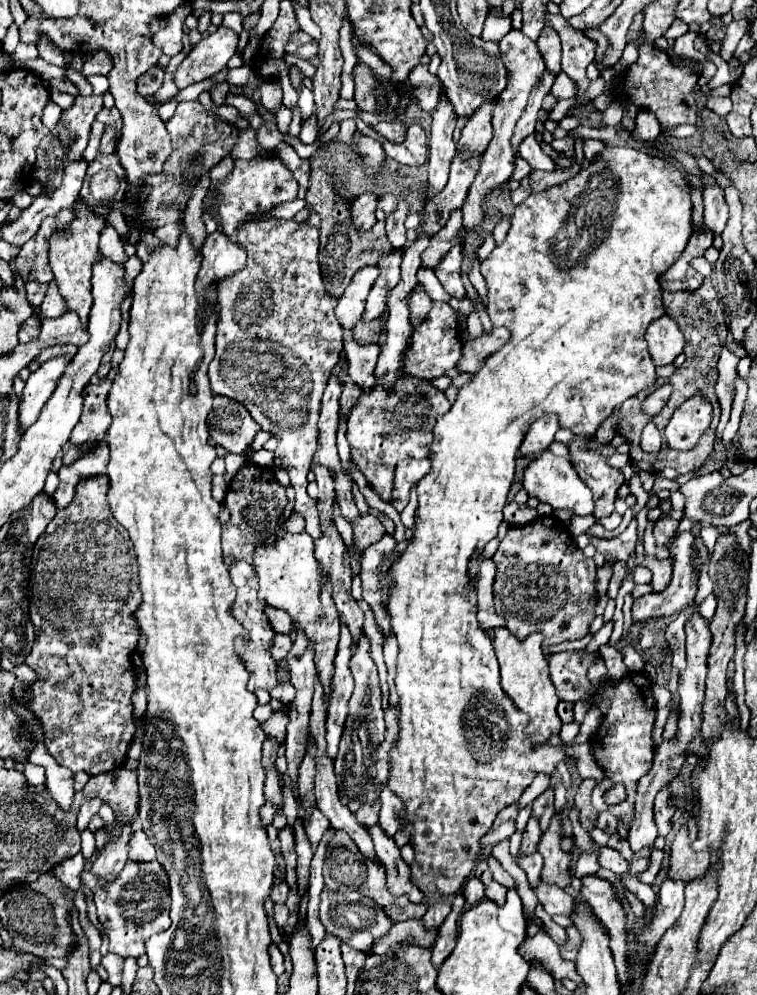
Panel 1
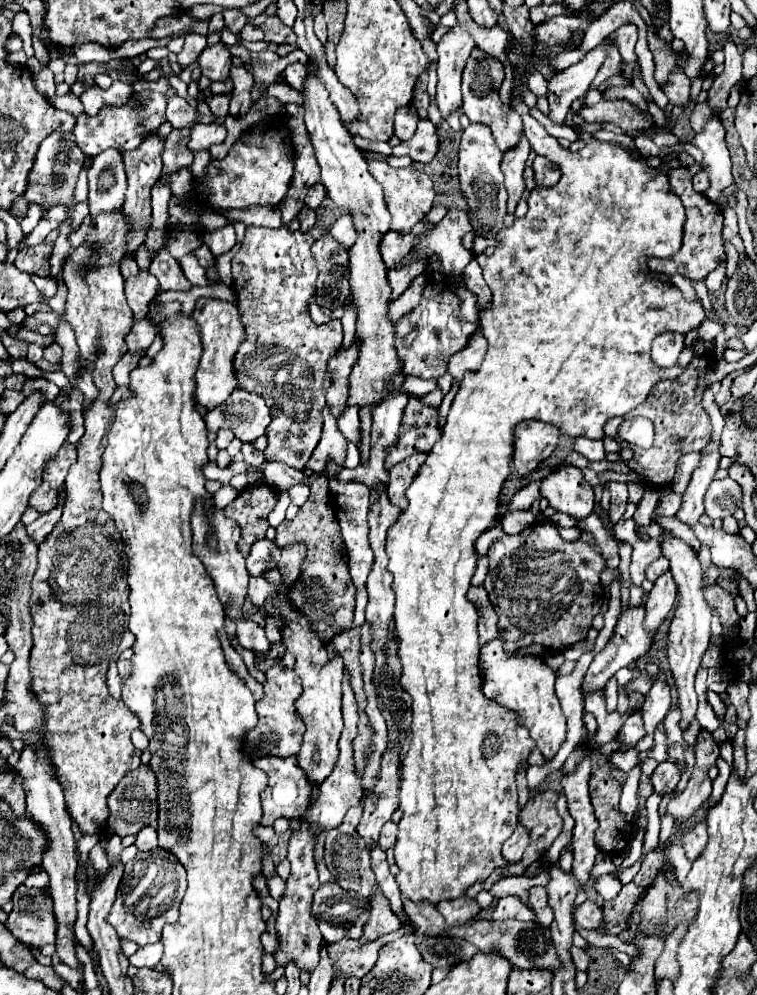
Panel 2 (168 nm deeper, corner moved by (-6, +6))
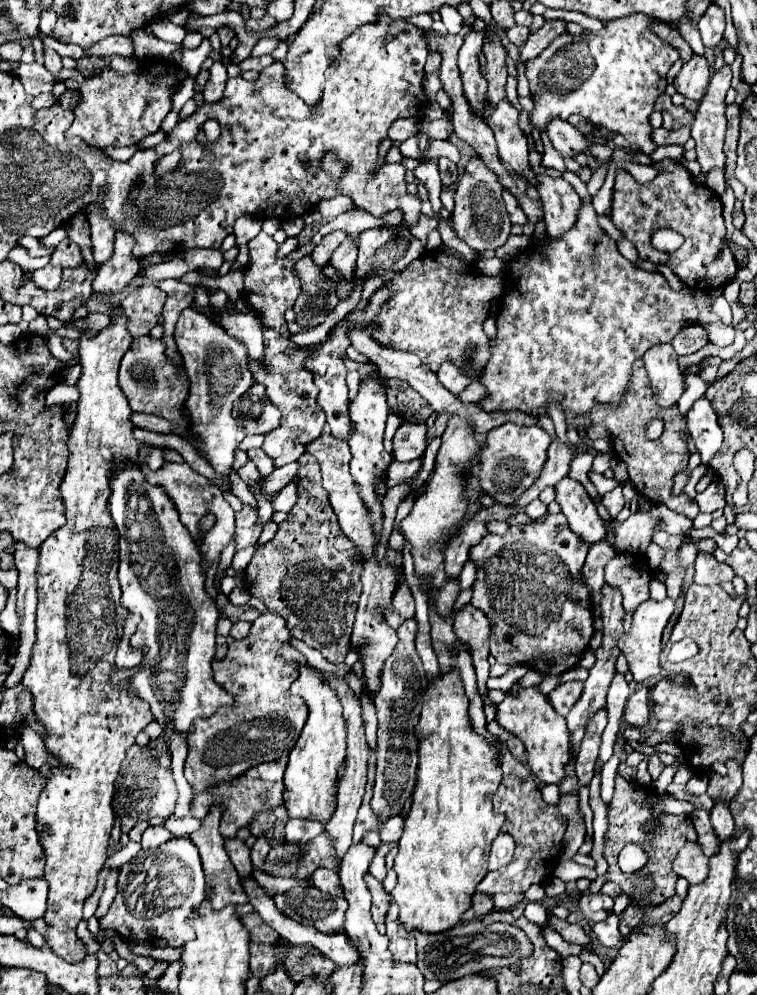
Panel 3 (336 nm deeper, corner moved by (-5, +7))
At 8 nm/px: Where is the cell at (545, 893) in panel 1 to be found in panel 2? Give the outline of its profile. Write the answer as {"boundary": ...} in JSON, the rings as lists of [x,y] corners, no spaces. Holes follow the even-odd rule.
{"boundary":[[[584,901],[574,909],[574,923],[582,929],[600,929],[602,909],[592,901]]]}

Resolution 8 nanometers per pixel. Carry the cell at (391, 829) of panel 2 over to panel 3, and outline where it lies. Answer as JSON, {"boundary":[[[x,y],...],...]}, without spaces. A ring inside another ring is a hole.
{"boundary":[[[381,844],[381,848],[376,849],[375,856],[369,867],[369,873],[380,882],[383,882],[386,877],[385,857],[389,852],[389,848],[391,848],[389,844]]]}

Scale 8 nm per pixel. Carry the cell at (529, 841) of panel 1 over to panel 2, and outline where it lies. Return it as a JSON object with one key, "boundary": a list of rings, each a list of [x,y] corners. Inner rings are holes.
{"boundary":[[[518,825],[512,837],[502,845],[502,855],[508,861],[518,861],[524,855],[528,845],[530,845],[530,829],[526,829],[524,825]]]}

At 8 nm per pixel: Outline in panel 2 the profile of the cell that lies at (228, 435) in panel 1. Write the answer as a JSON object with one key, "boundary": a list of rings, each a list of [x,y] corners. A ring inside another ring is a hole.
{"boundary":[[[236,389],[222,405],[208,411],[204,421],[208,431],[216,433],[218,429],[232,429],[234,437],[252,443],[264,435],[272,419],[262,397]]]}

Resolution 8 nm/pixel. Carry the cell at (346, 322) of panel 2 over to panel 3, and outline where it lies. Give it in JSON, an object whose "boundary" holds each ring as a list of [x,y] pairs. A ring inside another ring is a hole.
{"boundary":[[[347,236],[339,248],[333,252],[331,262],[335,264],[339,274],[345,274],[347,278],[351,278],[351,268],[355,266],[355,256],[357,256],[357,240]]]}

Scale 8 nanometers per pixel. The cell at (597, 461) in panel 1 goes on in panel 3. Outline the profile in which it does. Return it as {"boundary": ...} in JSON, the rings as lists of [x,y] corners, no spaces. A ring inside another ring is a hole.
{"boundary":[[[617,486],[617,488],[611,490],[611,492],[607,492],[607,494],[601,498],[601,502],[603,502],[603,506],[607,508],[607,512],[615,518],[615,516],[623,510],[623,506],[625,506],[623,494],[621,494],[621,486]]]}

